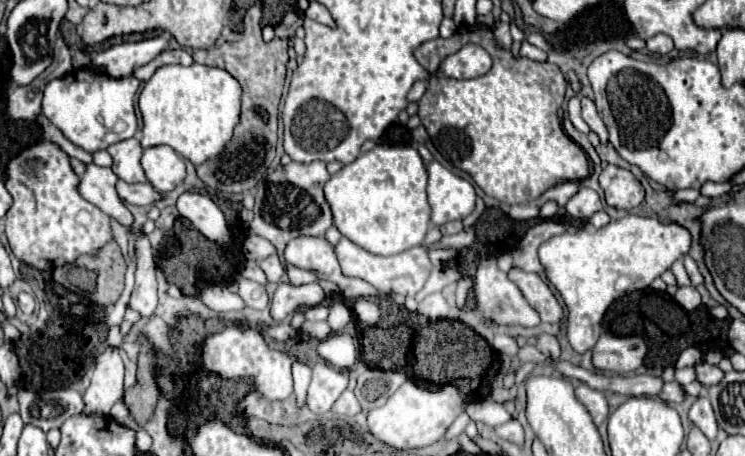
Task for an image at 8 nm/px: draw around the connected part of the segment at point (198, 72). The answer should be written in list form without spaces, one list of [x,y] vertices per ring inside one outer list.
[[[203,64],[163,66],[145,82],[139,108],[145,122],[141,146],[167,144],[197,166],[215,158],[231,140],[241,114],[241,86],[221,68]]]

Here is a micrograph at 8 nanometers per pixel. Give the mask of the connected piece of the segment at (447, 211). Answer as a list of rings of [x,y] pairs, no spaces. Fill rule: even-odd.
[[[437,160],[427,164],[427,196],[431,204],[431,222],[441,226],[451,220],[467,218],[475,208],[475,188],[457,174],[443,168]]]

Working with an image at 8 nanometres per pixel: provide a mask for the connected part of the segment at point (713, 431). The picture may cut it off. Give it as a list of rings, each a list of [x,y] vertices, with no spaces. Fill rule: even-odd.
[[[697,398],[689,410],[689,420],[693,426],[697,426],[709,440],[715,440],[717,436],[717,420],[713,414],[713,408],[707,398]]]

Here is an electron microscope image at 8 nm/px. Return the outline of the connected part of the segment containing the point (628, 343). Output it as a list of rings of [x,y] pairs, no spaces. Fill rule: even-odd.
[[[603,334],[593,346],[593,366],[597,370],[629,374],[643,364],[647,342],[641,336]]]

